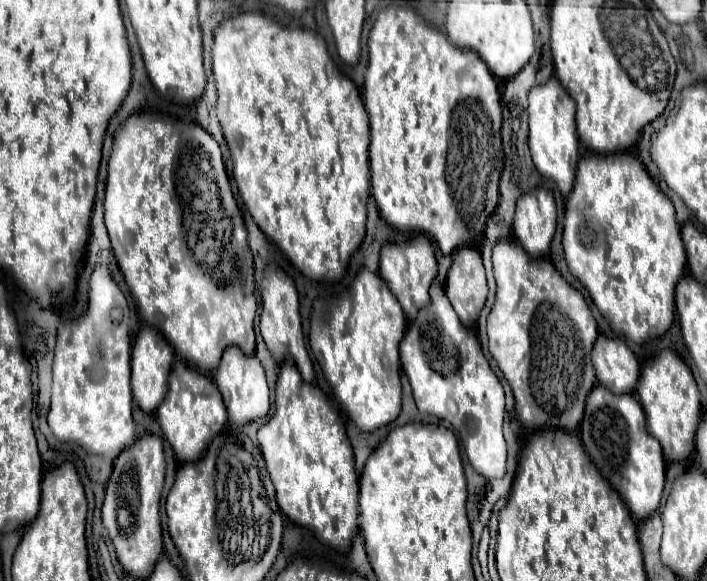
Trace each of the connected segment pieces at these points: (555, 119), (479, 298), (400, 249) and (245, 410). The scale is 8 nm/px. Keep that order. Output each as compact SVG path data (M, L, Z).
M551 78L543 86L535 86L529 92L529 150L537 172L557 184L559 192L567 196L573 188L575 168L579 160L579 142L575 128L575 102L567 96L557 78Z
M463 246L453 254L453 264L445 282L445 294L461 324L473 328L487 300L485 268L481 254L475 248Z
M419 236L403 246L397 244L385 244L381 250L381 266L379 266L379 276L385 280L385 284L391 288L393 296L399 300L407 320L415 320L417 312L431 302L429 298L429 286L433 284L437 276L437 260L433 246L427 236Z
M229 346L223 352L221 364L215 370L213 380L215 380L215 384L217 384L219 392L221 392L223 404L227 408L227 420L229 420L231 426L241 428L241 426L245 426L247 422L251 422L255 418L267 416L269 406L271 406L269 386L267 386L267 380L265 380L265 370L263 370L263 366L259 364L259 360L253 354L245 356L239 348Z

